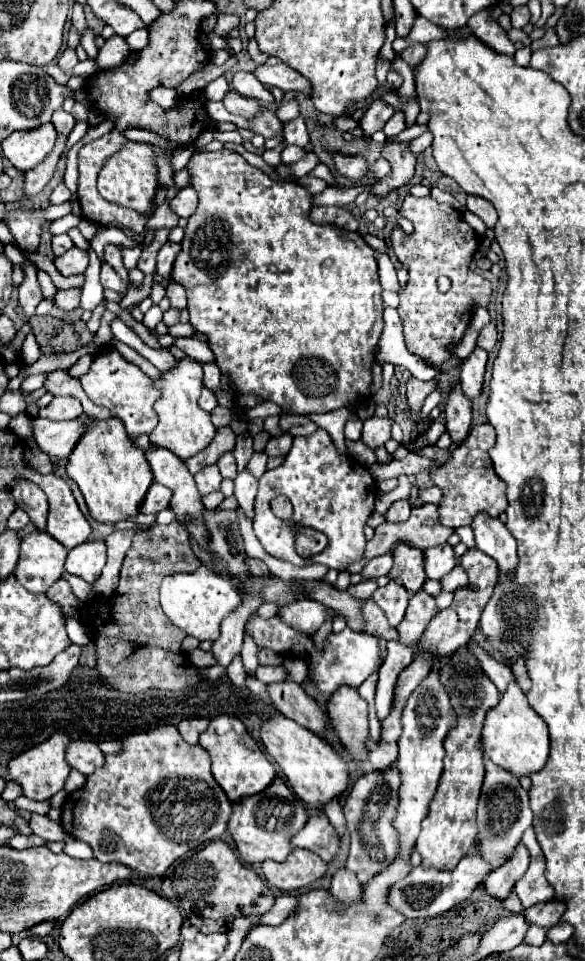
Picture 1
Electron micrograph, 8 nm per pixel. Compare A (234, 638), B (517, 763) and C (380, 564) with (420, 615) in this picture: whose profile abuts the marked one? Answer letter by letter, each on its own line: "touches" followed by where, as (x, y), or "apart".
A: apart
B: apart
C: apart

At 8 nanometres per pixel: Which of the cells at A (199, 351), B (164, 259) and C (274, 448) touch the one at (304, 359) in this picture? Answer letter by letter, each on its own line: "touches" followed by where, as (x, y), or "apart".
A: touches (211, 350)
B: touches (174, 259)
C: apart

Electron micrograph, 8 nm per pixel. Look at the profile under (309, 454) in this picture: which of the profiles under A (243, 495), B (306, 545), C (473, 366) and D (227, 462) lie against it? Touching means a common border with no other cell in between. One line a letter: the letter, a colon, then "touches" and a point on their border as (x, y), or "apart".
A: touches (254, 500)
B: touches (316, 531)
C: apart
D: apart

